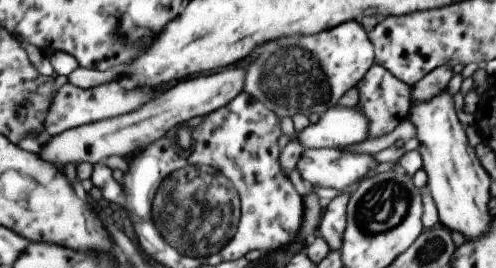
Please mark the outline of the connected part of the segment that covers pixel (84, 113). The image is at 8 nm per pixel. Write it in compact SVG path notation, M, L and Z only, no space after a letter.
M66 82L51 100L52 104L50 104L48 114L46 114L44 130L50 136L54 136L54 134L60 134L68 128L76 128L80 124L88 124L94 120L108 119L112 116L118 116L118 114L124 114L124 112L130 112L130 110L136 110L138 106L142 106L148 100L150 100L150 94L144 94L140 88L126 90L118 82L108 82L108 84L96 86L92 90L80 90L80 88Z

